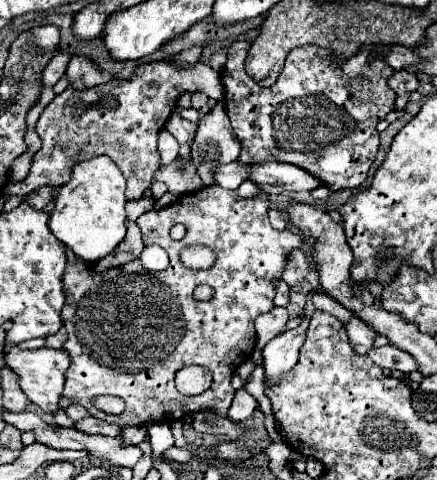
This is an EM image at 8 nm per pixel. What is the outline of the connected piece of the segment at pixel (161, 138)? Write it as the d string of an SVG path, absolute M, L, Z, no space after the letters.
M162 129L158 135L158 151L160 151L160 165L162 167L170 165L178 157L178 143L166 129Z

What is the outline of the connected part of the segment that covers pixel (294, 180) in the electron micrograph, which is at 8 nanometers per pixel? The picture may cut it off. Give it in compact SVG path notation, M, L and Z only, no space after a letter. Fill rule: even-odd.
M260 163L252 167L250 181L262 185L282 185L288 191L312 191L316 187L322 187L322 181L318 181L312 173L306 173L304 169L290 165L290 163Z

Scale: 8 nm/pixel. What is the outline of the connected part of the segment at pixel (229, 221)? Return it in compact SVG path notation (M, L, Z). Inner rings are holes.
M212 185L182 195L160 211L148 211L140 215L138 225L142 229L144 245L160 245L170 255L170 265L164 271L150 273L154 277L140 277L140 273L148 271L140 265L138 259L122 267L114 267L104 275L92 275L92 265L86 261L78 261L78 257L74 257L68 249L68 265L64 273L66 305L62 309L62 323L68 331L68 341L64 343L64 349L70 353L72 361L66 371L64 397L76 399L76 403L90 409L92 417L104 419L106 423L116 423L120 427L134 427L142 423L174 423L196 411L214 411L218 415L226 415L236 393L230 385L230 377L242 363L252 359L252 351L256 345L254 319L274 309L272 299L276 295L276 281L282 277L290 253L308 243L304 237L292 233L290 229L274 229L268 221L268 207L270 197L266 193L242 199L236 191ZM176 223L186 225L186 237L180 241L170 239L170 229ZM188 245L206 245L214 249L216 263L204 271L186 269L180 261L180 251ZM198 285L210 285L212 299L194 299L194 289ZM184 365L208 367L214 375L212 387L194 397L182 395L174 385L174 375ZM106 393L124 399L124 413L106 415L104 411L96 409L92 399Z

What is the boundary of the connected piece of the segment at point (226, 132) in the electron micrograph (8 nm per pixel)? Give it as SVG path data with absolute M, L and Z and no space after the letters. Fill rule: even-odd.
M214 107L206 119L198 123L198 131L190 149L190 159L196 165L204 185L214 183L216 167L238 159L240 145L234 137L224 107Z

